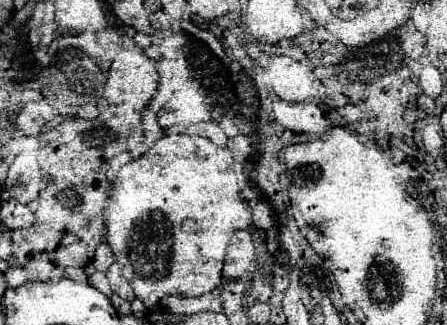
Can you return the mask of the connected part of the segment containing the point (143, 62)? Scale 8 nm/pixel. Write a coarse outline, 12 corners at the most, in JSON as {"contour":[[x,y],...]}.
{"contour":[[135,49],[115,57],[103,99],[143,107],[157,67]]}

